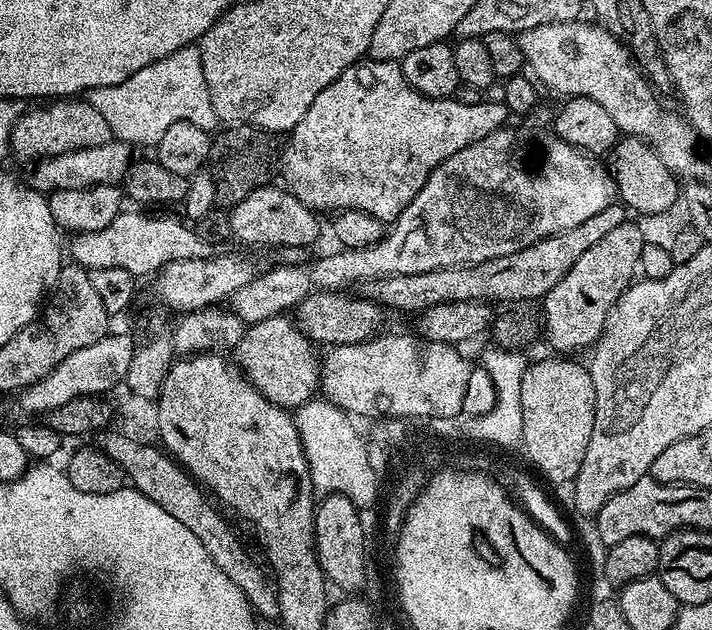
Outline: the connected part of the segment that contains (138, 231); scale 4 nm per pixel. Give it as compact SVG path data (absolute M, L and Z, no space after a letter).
M121 211L114 222L110 222L110 226L102 226L102 230L75 233L71 237L71 259L82 268L102 270L102 266L118 266L122 270L130 270L130 274L138 278L144 278L159 273L170 262L209 255L209 246L198 236L195 227L189 226L183 219L180 221L171 220L168 216L143 216L140 213L143 211L132 211L136 212Z

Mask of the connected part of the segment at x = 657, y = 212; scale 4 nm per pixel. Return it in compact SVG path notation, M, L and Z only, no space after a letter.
M624 136L617 139L616 147L610 153L610 159L612 159L612 164L610 163L612 178L616 181L616 191L625 209L632 211L633 208L640 216L660 216L663 212L670 211L675 204L677 207L682 196L681 181L670 170L666 170L662 158L658 158L656 151L645 140L641 140L638 136Z

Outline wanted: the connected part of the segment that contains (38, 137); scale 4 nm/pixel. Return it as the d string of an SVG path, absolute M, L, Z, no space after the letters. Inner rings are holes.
M56 98L43 106L36 106L33 112L25 111L12 127L13 153L25 156L31 162L39 162L49 156L66 154L79 148L102 146L113 139L110 126L98 110L84 98ZM44 107L45 108L40 108Z

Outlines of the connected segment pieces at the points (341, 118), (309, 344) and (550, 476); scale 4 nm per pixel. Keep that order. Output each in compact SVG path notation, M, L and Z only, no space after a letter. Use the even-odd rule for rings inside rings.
M368 58L361 63L351 64L339 78L334 82L330 82L330 86L326 86L326 90L322 90L318 94L318 98L314 98L314 102L310 102L310 110L306 110L302 122L298 122L298 126L293 128L290 133L292 141L289 142L288 149L284 152L285 181L283 180L283 183L288 191L296 195L307 208L311 208L317 213L328 212L327 214L335 214L344 210L362 210L374 218L391 222L402 214L402 210L406 210L406 206L410 206L410 202L416 197L418 190L422 190L428 175L442 162L446 162L446 158L450 158L450 154L458 154L458 150L466 150L466 146L486 138L494 130L505 127L509 120L510 113L503 103L487 104L487 102L481 102L474 106L466 106L454 98L431 100L429 96L424 96L418 90L414 90L410 86L410 82L406 82L397 61Z
M281 314L245 327L244 337L234 350L234 363L267 400L295 410L309 403L320 388L322 360L316 350L317 345L305 336L295 319Z
M572 358L536 360L525 367L522 374L522 434L520 444L528 460L552 484L571 485L578 470L582 470L582 458L586 458L586 446L590 446L590 430L594 430L596 395L594 382L587 367L575 364Z

